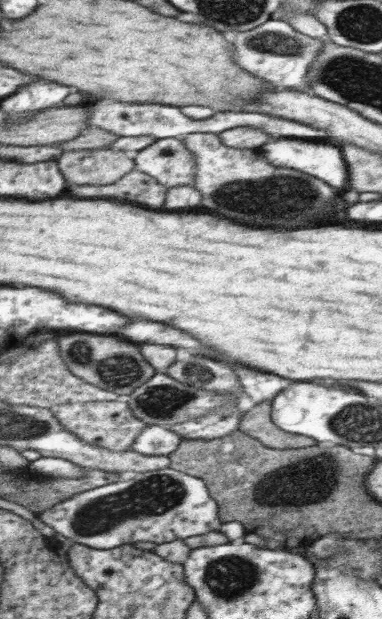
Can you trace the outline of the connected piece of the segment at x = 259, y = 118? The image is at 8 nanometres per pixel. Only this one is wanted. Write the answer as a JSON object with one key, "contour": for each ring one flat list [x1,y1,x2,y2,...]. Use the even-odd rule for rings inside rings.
{"contour":[[88,102,88,108,91,110,88,113,88,122,90,122,92,127,104,128,112,134,118,134,120,137,130,137,130,136,152,136,156,140,161,138,176,138,183,137,188,134,193,133,213,133,219,135,220,132,224,130,230,130,232,128,240,126,254,126,266,134,270,134,274,140,276,138,320,138,320,136,326,136,324,130,316,130,312,126,306,126,306,124,300,124,300,122,292,122,292,120,282,120,282,118,274,118,274,116,266,115,263,113,256,112,240,112,240,111,216,111,213,115,206,119,192,119,188,118,187,115,183,113,182,108,176,108,176,106,158,106,158,104,128,104,127,102]]}

